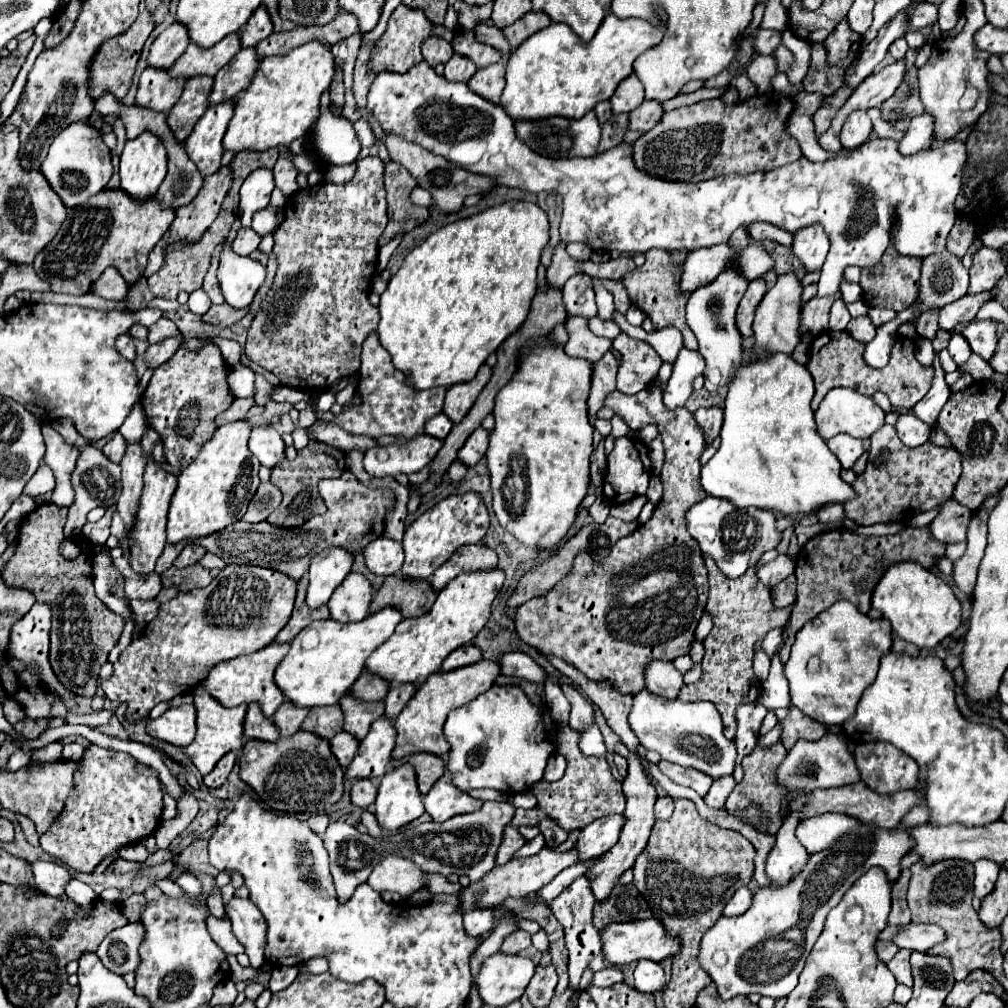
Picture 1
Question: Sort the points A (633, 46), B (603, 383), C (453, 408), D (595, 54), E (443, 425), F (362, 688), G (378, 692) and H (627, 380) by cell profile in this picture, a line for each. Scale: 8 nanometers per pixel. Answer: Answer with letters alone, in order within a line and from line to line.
A D
B
C
E
F G
H

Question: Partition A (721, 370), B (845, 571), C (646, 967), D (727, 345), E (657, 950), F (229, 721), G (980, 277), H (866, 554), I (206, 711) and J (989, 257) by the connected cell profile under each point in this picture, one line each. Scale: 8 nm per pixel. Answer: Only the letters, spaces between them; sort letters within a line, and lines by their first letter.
A D
B H
C
E
F I
G J

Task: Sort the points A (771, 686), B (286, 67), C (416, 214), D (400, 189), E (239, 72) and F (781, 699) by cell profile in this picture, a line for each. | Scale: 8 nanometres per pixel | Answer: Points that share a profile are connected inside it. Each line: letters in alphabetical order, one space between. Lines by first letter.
A F
B
C D
E

